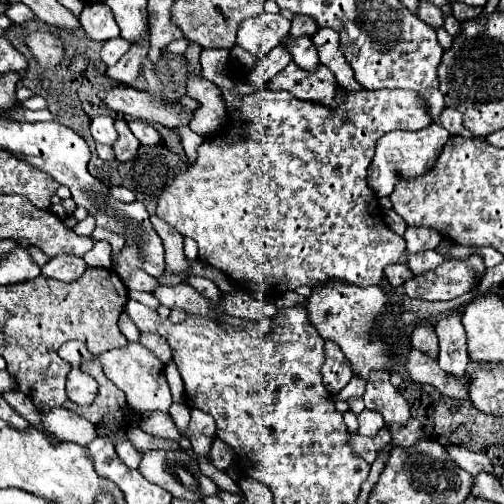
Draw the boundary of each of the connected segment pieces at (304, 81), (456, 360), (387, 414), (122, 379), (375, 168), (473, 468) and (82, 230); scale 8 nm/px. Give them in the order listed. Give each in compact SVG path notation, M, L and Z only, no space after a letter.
M291 61L271 79L273 91L289 91L295 99L311 101L331 111L339 105L337 87L335 75L325 65L319 65L317 71L305 71L295 61Z
M453 311L447 319L441 319L435 327L439 337L439 367L453 375L463 375L467 369L467 343L461 315Z
M375 371L375 375L371 375L371 383L367 383L363 401L365 401L367 409L383 415L387 427L389 425L407 425L411 419L407 401L401 397L399 389L391 385L389 375L383 371Z
M129 343L129 347L125 349L111 349L107 353L101 353L97 355L97 361L103 365L107 379L111 379L127 395L127 403L131 409L135 409L137 413L153 413L153 411L167 413L169 411L173 401L171 401L169 385L165 381L165 371L163 371L165 367L141 343Z
M431 123L431 127L423 129L423 131L391 131L387 135L383 135L383 139L379 139L377 143L377 151L375 151L375 159L371 161L369 167L369 175L367 175L367 185L369 189L377 195L377 197L387 197L393 193L393 187L399 181L411 181L411 179L419 179L423 177L437 161L437 157L441 155L443 145L449 141L449 131L441 125L441 123Z
M455 445L447 447L447 453L451 455L451 459L455 459L455 463L459 463L459 467L469 471L473 477L479 475L481 471L495 475L493 465L485 453L473 453L473 451L467 451L465 447L455 447Z
M88 215L84 220L80 221L73 230L78 235L92 237L92 233L95 229L95 219L91 217L91 215Z

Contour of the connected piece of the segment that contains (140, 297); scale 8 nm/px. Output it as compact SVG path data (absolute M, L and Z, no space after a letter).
M129 291L129 298L150 307L153 310L157 310L160 305L158 300L151 294L141 291Z

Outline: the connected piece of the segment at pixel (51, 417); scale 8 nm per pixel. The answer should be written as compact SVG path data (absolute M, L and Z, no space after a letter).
M55 409L55 411L41 411L41 417L45 429L51 435L59 437L59 441L75 441L79 445L89 445L97 437L95 427L75 413Z

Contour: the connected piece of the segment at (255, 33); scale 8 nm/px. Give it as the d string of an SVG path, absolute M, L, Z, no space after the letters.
M263 13L251 19L245 19L237 31L237 45L257 59L265 59L289 33L291 21L283 15Z

